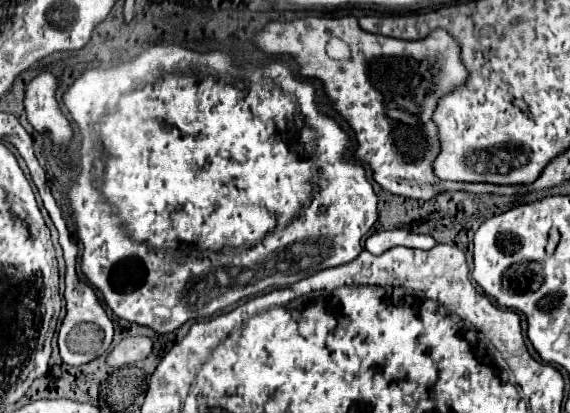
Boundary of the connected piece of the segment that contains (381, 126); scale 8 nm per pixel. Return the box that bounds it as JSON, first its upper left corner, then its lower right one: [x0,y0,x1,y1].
[253,16,507,200]

